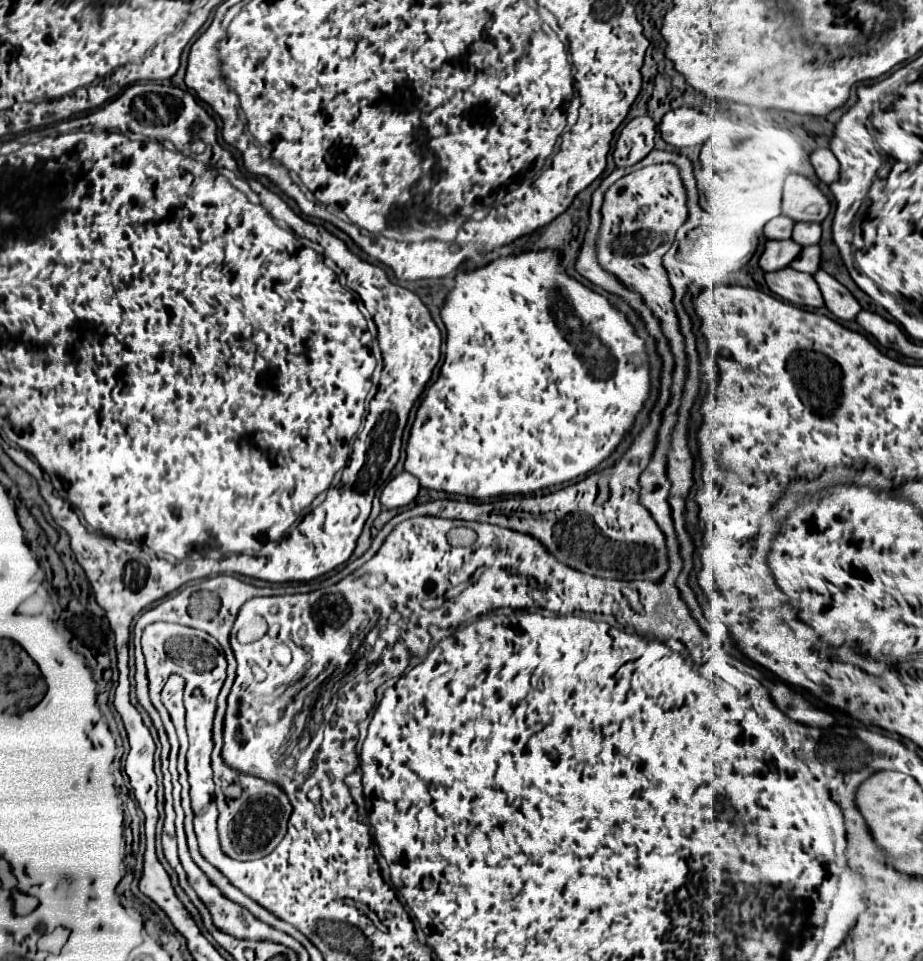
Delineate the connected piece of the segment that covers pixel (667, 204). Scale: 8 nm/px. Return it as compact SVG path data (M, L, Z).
M671 162L651 164L623 176L607 190L601 214L603 226L597 246L599 264L635 292L639 292L643 300L647 300L651 310L661 320L663 332L671 340L673 354L689 362L685 352L685 336L679 330L679 318L673 304L673 288L663 266L663 256L671 248L675 232L689 216L687 192L679 168Z

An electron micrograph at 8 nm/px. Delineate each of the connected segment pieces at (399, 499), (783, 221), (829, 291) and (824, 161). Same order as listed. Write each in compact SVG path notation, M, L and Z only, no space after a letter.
M401 472L383 488L381 504L383 508L407 506L409 502L415 500L417 492L419 492L419 480L409 472Z
M777 216L765 226L765 236L771 240L787 240L791 238L795 228L795 220L789 216Z
M819 270L815 274L815 280L823 292L825 306L839 320L855 320L855 316L861 312L861 304L857 302L857 298L841 282L837 282L831 274L827 274L825 270Z
M819 148L815 152L811 152L811 164L815 166L815 172L817 176L831 184L839 178L839 160L835 158L835 154L829 150L829 148Z

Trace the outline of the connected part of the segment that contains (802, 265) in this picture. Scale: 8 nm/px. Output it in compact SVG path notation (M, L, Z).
M805 246L803 254L799 254L795 262L791 262L791 268L799 272L807 272L807 274L815 274L819 266L821 266L821 248L819 246Z

